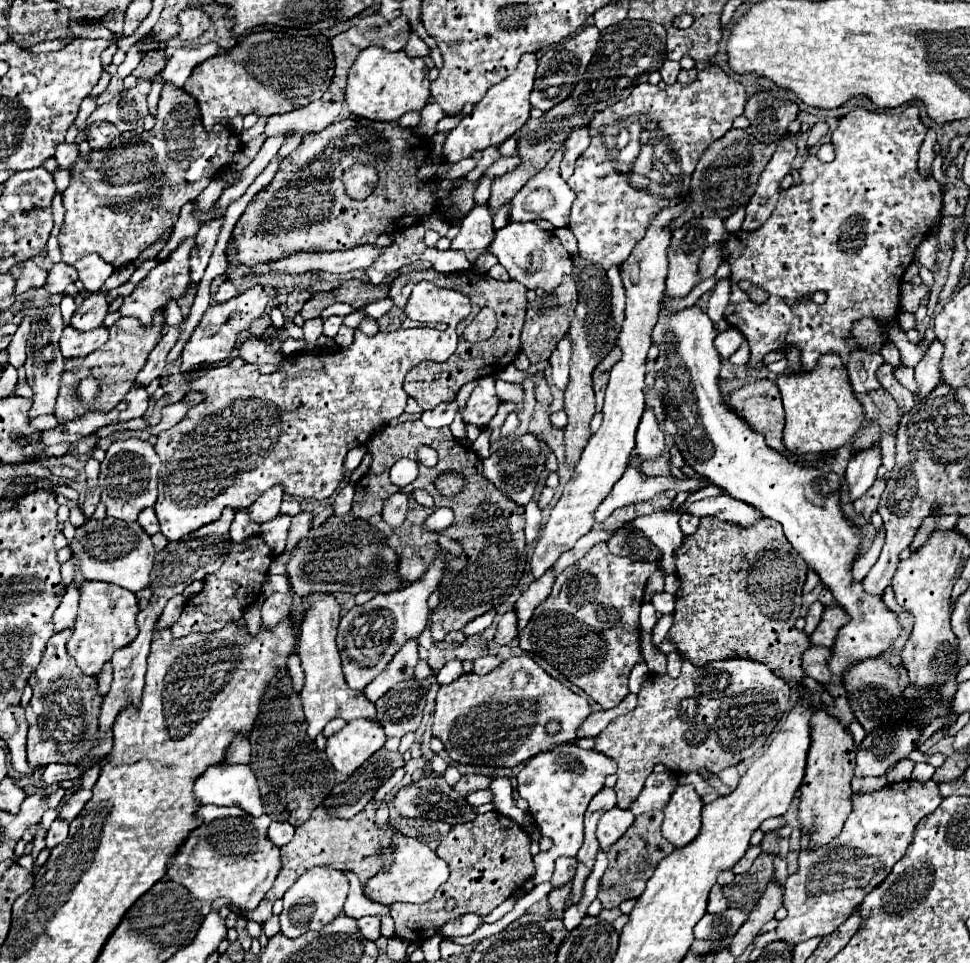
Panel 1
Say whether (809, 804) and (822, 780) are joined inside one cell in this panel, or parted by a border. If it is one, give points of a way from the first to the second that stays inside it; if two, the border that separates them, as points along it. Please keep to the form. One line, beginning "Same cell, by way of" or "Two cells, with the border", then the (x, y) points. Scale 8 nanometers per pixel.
Same cell, by way of (818, 794)

